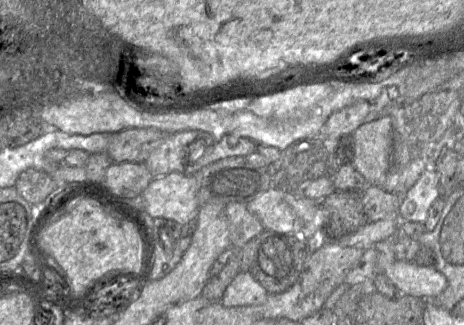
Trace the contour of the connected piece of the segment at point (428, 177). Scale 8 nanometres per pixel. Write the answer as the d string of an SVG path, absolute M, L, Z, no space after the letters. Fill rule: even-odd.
M426 169L414 186L401 197L398 208L400 222L424 223L429 208L438 197L438 175L435 170Z

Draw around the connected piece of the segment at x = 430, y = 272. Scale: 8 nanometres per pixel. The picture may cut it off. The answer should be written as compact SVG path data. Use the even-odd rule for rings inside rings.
M394 261L384 273L401 294L434 299L447 287L446 277L435 267L422 267L414 262Z

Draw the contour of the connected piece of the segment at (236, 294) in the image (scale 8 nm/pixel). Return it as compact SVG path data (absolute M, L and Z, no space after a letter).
M239 272L225 289L220 302L225 307L263 304L268 292L248 272Z

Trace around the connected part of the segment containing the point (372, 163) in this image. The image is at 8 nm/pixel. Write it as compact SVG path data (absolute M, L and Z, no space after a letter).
M385 116L362 124L353 135L352 165L365 178L367 185L381 185L391 163L392 118Z

